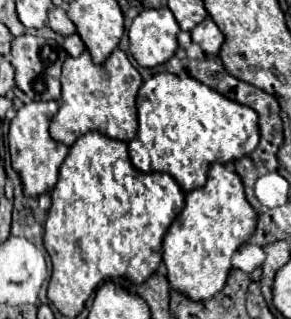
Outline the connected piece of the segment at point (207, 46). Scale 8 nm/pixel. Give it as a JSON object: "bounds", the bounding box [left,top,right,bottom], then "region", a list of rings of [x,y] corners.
{"bounds":[191,17,225,53],"region":[[[209,17],[205,19],[205,23],[199,23],[193,31],[191,31],[193,43],[197,43],[205,53],[219,53],[225,37],[221,33],[221,29],[215,25],[215,21]]]}

